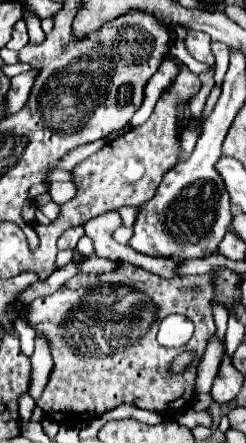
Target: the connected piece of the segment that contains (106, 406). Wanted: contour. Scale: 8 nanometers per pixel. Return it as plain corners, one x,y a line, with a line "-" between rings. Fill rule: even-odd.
122,264
120,270
112,274
78,274
70,278
58,292
38,298
30,304
28,310
28,322
36,328
38,334
44,334
52,344
52,356
54,356
54,370
48,378
48,384
40,396
40,408
48,412
48,418
56,424
68,424
68,418
72,420
94,420
94,416
102,416
104,412
120,406
120,404
136,404
146,410
156,412
172,412
186,408
194,402
194,380
196,380
196,368
190,364
182,376
162,376
166,372
166,364
182,352
182,348
164,348
158,344
158,324
168,314
184,314
188,316
196,332
192,340
186,344
186,352
194,352
194,358
200,358
204,352
206,340
216,332
214,316
210,308
210,272
200,276
176,276
170,280
164,280
152,272
146,272
132,264
-
198,286
200,292
194,292
192,288

